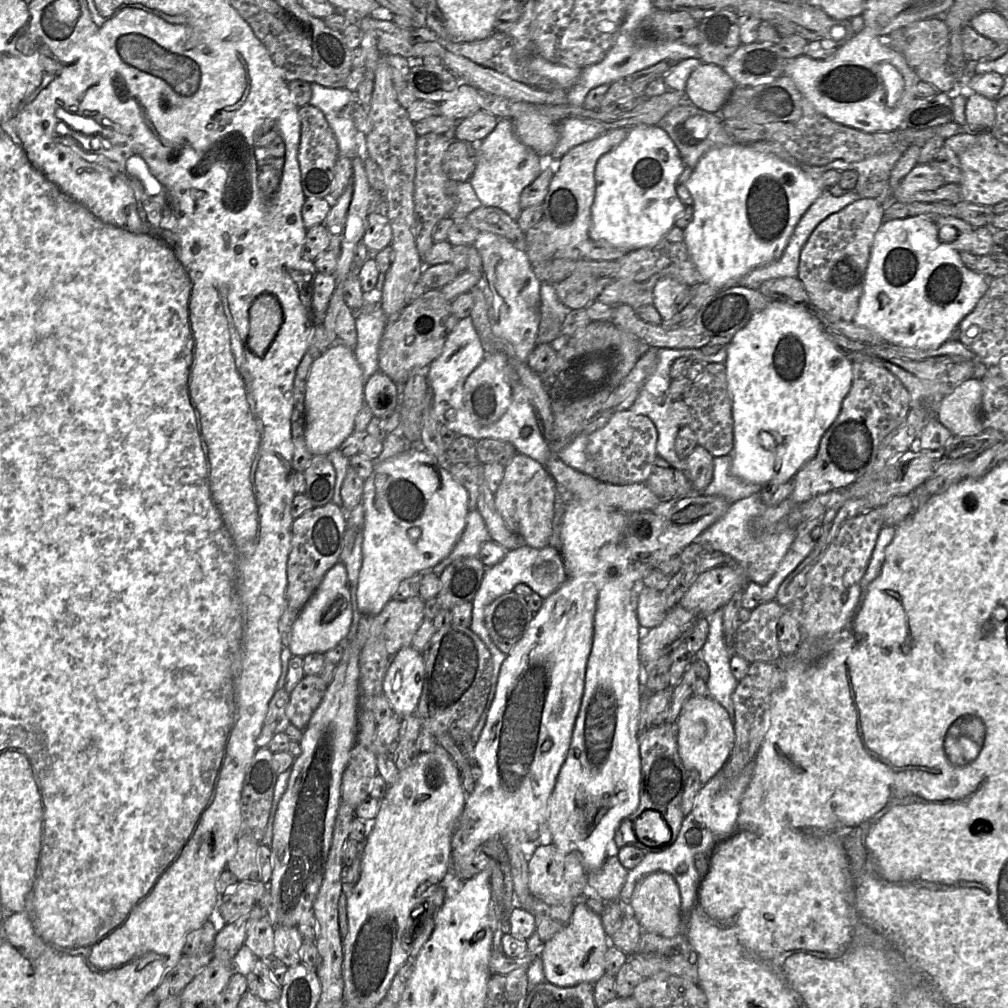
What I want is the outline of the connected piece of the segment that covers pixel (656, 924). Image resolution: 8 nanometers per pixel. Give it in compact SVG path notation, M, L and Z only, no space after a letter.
M662 871L653 872L640 880L630 898L630 906L641 927L647 932L663 937L674 937L681 933L681 897L674 878Z

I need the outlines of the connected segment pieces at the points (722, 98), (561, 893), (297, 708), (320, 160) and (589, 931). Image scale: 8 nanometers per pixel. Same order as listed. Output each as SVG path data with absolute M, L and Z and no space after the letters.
M703 63L689 76L685 96L695 107L718 113L736 84L721 66Z
M553 843L537 846L529 861L528 873L530 892L536 899L548 904L566 903L587 897L589 894L588 873L581 862L581 857L575 852L563 854Z
M305 675L289 694L286 714L291 725L304 730L320 705L328 685L320 675Z
M310 103L298 109L298 116L300 120L298 162L302 190L306 198L328 198L334 180L335 165L339 157L336 137L321 110Z
M584 901L579 902L570 922L543 944L539 958L546 981L559 987L570 987L583 982L594 985L606 974L605 955L610 945L601 917Z

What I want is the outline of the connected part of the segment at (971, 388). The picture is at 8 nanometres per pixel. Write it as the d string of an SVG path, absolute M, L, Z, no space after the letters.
M971 378L942 400L935 418L953 436L975 436L985 430L981 419L981 403L981 379Z

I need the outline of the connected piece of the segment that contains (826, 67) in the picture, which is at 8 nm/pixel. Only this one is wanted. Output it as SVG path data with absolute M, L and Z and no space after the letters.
M869 27L855 34L829 59L816 60L806 55L787 60L784 75L790 77L807 100L829 119L864 132L891 132L904 127L907 110L916 96L920 79L906 59Z

